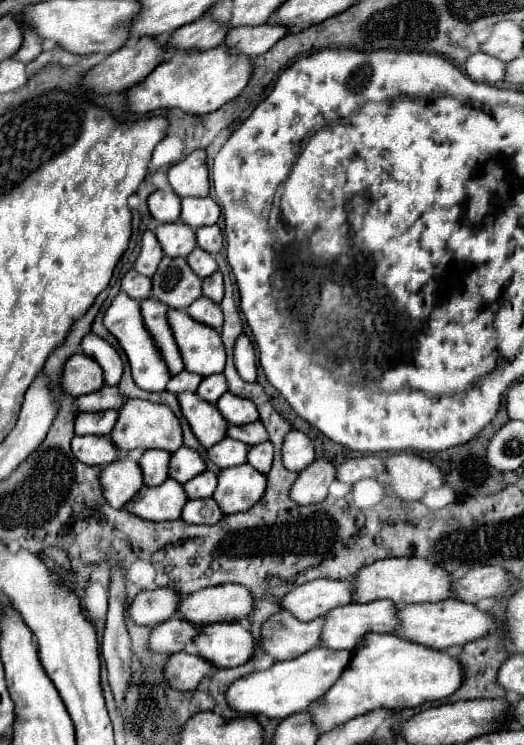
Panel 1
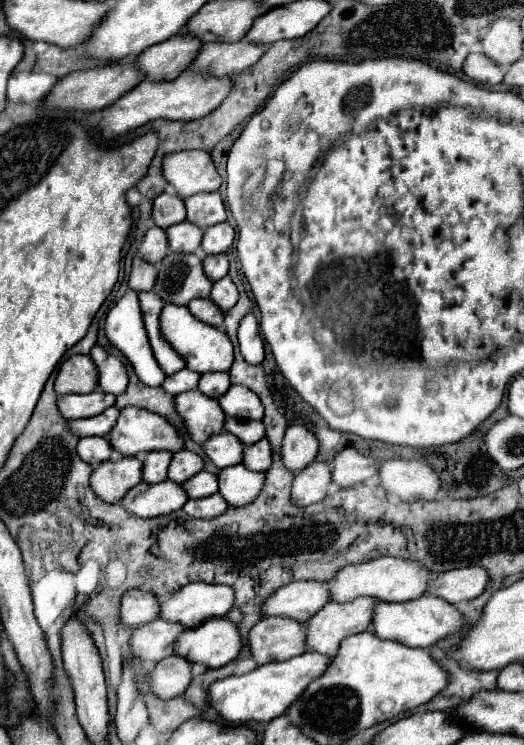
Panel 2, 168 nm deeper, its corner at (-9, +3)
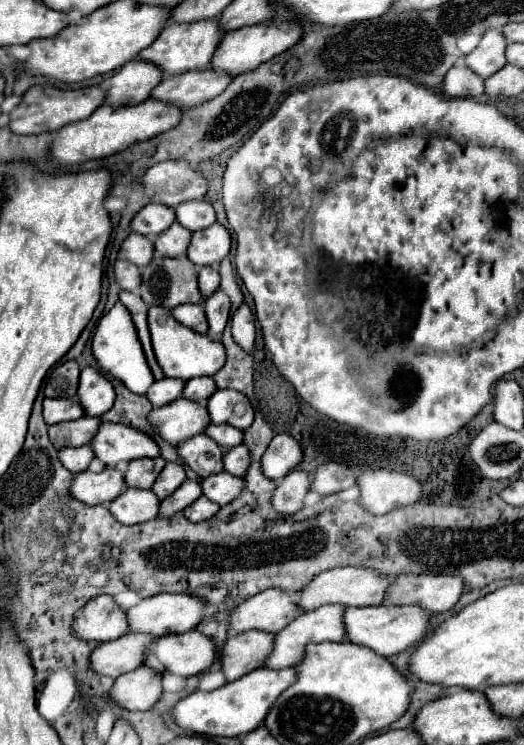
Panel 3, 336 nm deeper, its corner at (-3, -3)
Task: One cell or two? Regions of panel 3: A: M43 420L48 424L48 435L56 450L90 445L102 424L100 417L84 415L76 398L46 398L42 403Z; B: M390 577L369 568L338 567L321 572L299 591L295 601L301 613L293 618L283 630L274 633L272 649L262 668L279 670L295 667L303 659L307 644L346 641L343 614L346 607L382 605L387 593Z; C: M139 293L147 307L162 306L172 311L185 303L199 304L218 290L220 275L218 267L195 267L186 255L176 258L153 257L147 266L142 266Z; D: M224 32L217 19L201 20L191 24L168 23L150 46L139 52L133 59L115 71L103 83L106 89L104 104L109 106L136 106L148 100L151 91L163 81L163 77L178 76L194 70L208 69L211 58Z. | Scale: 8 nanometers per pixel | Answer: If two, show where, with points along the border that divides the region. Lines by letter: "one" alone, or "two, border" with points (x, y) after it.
A: two, border (84, 415), (77, 419), (65, 420), (48, 426)
B: two, border (346, 606), (339, 603), (327, 603), (301, 612)
C: two, border (199, 268), (197, 270), (197, 286), (203, 300)
D: two, border (136, 59), (143, 58), (152, 62), (164, 76)

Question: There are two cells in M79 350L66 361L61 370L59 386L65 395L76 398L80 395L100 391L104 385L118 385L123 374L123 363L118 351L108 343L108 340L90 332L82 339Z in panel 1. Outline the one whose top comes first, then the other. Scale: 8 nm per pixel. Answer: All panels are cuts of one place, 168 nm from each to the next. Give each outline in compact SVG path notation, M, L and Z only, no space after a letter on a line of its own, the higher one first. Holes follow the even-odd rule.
M90 332L82 339L79 350L100 365L103 371L104 385L118 385L123 374L123 363L118 351L108 343L108 340Z
M76 352L62 367L59 386L65 395L74 398L100 391L104 386L103 371L94 359Z

